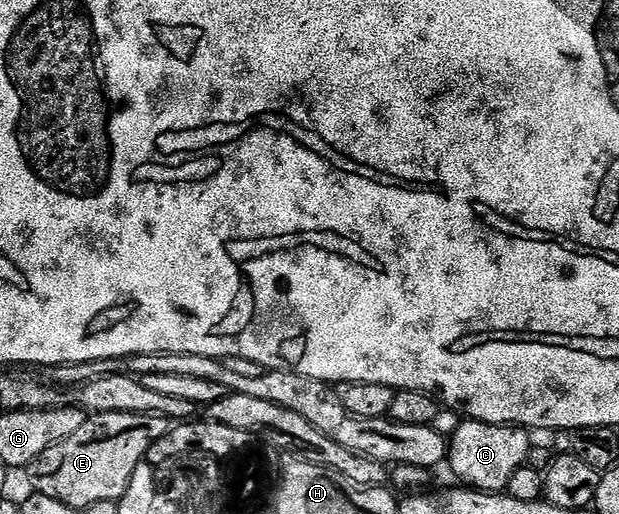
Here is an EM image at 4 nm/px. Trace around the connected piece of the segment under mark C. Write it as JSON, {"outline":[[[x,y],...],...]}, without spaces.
{"outline":[[[463,419],[449,437],[449,466],[464,486],[484,493],[506,490],[513,471],[528,464],[532,434],[518,425],[494,425],[484,421]]]}

